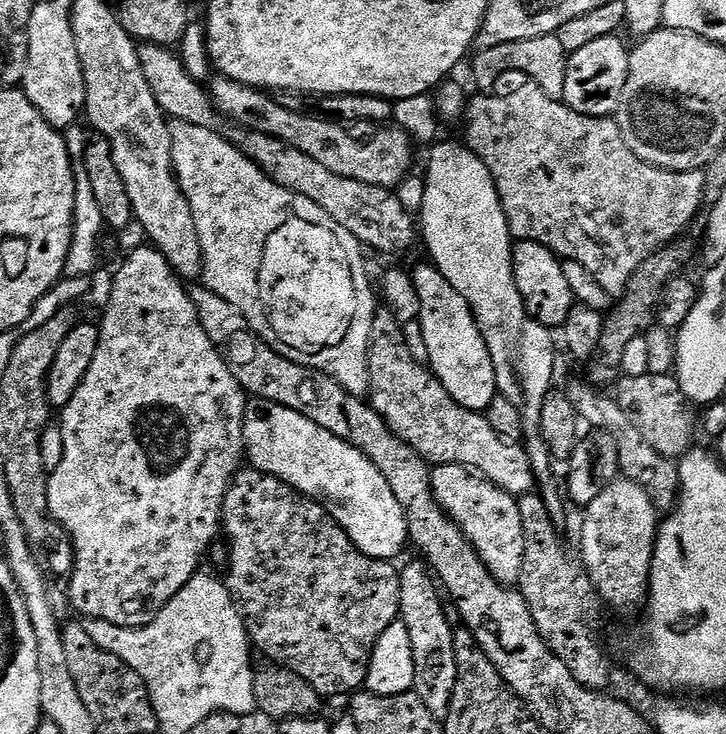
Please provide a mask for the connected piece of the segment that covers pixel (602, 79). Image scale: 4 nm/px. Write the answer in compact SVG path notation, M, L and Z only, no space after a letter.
M616 34L597 38L594 42L585 44L580 50L569 55L563 103L567 104L570 110L587 116L611 117L615 113L616 107L619 106L622 98L622 86L626 86L630 55L629 45L624 45L619 38L620 36Z

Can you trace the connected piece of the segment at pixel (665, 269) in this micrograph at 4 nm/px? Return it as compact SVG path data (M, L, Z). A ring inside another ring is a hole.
M683 236L667 244L666 247L660 248L650 258L646 258L646 261L642 262L637 270L634 270L623 295L605 315L598 349L585 363L584 376L590 385L599 388L609 386L610 388L619 381L622 374L620 368L623 351L626 350L627 343L632 342L634 338L655 325L657 304L661 301L662 290L665 289L666 282L681 275L682 264L688 263L693 258L695 250L697 253L697 241L695 244L690 236Z

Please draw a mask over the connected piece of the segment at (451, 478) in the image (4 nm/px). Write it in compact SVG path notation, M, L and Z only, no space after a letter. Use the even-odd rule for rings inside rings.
M437 464L432 468L434 498L462 530L462 534L476 547L477 554L500 584L516 586L522 574L522 558L526 555L526 538L518 499L491 484L485 476L466 466Z

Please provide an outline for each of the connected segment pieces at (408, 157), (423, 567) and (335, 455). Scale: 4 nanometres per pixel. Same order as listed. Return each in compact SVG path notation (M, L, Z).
M216 78L212 86L210 84L210 97L217 112L231 123L262 134L270 134L270 138L282 138L282 142L302 150L302 154L314 158L314 162L326 166L326 170L331 170L342 178L354 178L354 182L366 182L366 186L396 190L413 171L414 141L397 126L377 127L373 136L359 140L354 133L347 132L352 130L343 123L322 118L306 118L306 114L296 114L294 110L286 110L286 106L278 106L275 95L267 91L223 78Z
M427 563L403 565L400 568L400 614L399 619L410 634L410 650L414 654L415 694L426 702L426 710L438 718L447 716L454 698L454 686L458 678L458 662L454 654L454 624L444 613L445 601L441 589Z
M253 399L244 410L244 451L246 453L247 463L251 467L257 468L259 472L270 474L282 482L291 484L293 488L297 488L304 495L310 497L311 500L317 500L331 514L334 522L338 522L342 526L342 530L346 530L350 542L354 542L354 546L358 546L358 550L362 554L366 554L375 560L392 562L397 559L395 556L403 554L404 547L406 549L409 547L410 541L408 538L408 527L406 526L406 514L402 514L402 506L398 506L398 498L394 498L394 490L390 490L390 482L386 482L386 477L382 474L382 470L378 470L378 466L374 466L374 462L370 462L370 458L366 458L362 454L362 450L358 450L354 446L342 442L342 438L334 438L334 434L330 434L330 430L322 430L322 426L318 426L315 422L310 422L310 418L306 418L286 406L278 406L278 402Z

